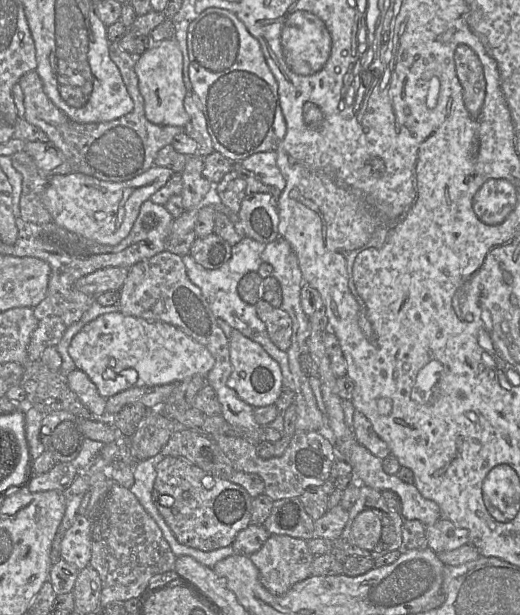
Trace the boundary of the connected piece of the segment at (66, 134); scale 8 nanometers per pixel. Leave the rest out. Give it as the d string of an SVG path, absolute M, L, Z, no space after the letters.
M110 43L109 55L120 70L122 80L134 102L133 110L112 121L78 123L70 119L46 95L42 80L36 70L29 71L19 79L24 94L25 116L29 123L41 128L49 141L59 148L71 165L72 172L92 176L102 181L124 182L131 180L154 166L160 149L170 145L183 127L157 125L145 116L144 98L139 91L135 72L136 58L124 51L118 43Z

